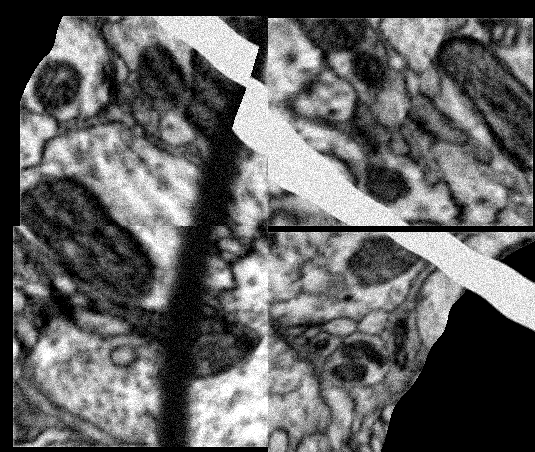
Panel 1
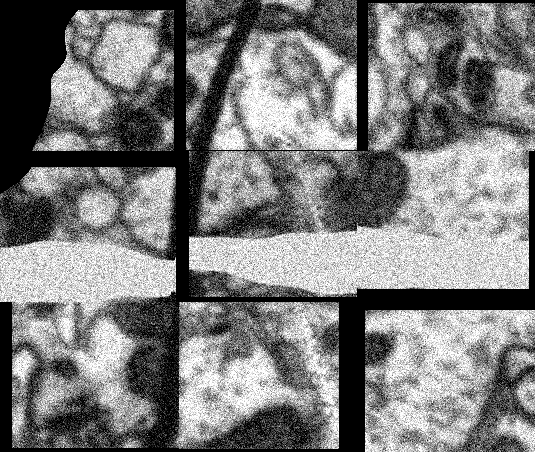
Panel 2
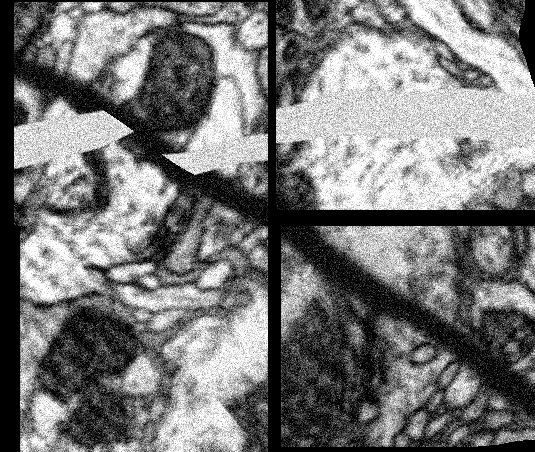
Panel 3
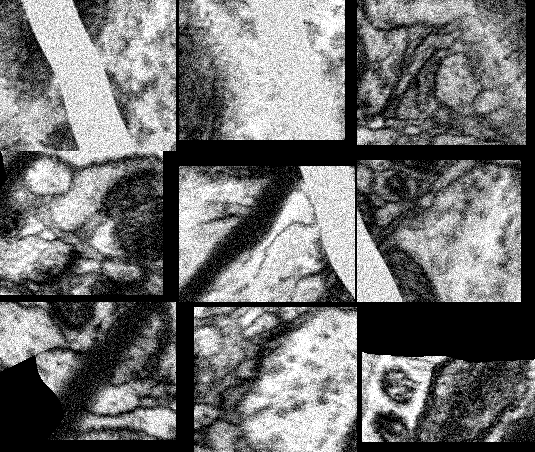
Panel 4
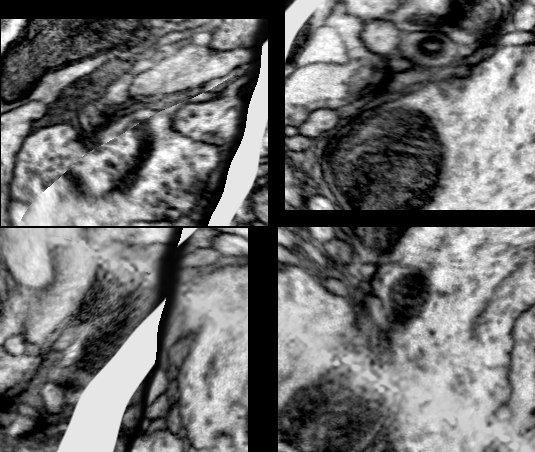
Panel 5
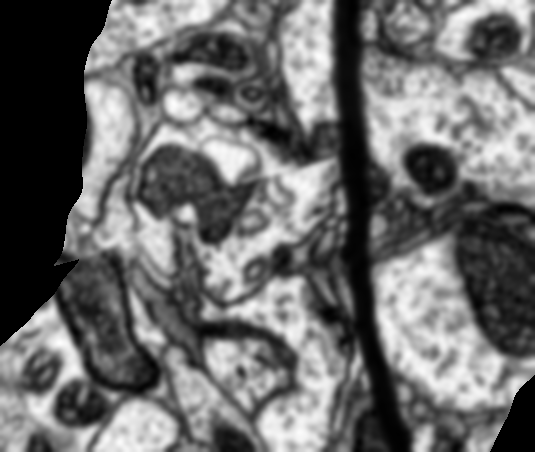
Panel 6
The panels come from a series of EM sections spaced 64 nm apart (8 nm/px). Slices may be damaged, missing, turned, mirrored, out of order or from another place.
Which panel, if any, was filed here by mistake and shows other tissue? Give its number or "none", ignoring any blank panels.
none

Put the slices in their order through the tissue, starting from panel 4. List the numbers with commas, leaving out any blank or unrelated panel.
4, 5, 6, 3, 2, 1

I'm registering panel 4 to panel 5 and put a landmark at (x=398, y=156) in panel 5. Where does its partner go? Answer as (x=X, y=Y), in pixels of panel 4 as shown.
(x=408, y=297)

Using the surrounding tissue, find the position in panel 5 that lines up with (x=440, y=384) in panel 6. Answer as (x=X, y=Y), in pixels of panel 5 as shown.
(x=203, y=366)

